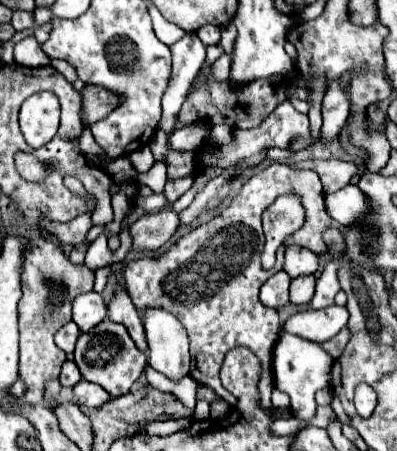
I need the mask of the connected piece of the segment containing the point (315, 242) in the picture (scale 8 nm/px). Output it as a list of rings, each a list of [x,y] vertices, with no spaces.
[[[271,164],[245,182],[229,208],[225,208],[211,222],[201,224],[191,234],[183,236],[167,254],[159,258],[135,260],[125,268],[125,284],[135,308],[141,312],[145,306],[159,306],[181,320],[191,338],[189,376],[199,384],[213,388],[229,406],[235,406],[237,398],[221,386],[219,368],[227,350],[235,346],[247,346],[261,360],[261,406],[271,406],[271,392],[275,388],[271,356],[273,344],[281,332],[281,320],[275,308],[261,304],[259,288],[269,276],[283,268],[283,256],[277,256],[277,268],[267,272],[261,268],[261,252],[265,242],[261,214],[275,202],[277,196],[287,193],[296,193],[306,211],[305,224],[295,232],[295,236],[291,236],[291,242],[309,248],[315,254],[325,254],[327,244],[323,240],[323,230],[335,222],[325,212],[325,194],[319,176],[313,170],[293,170],[287,164]]]

